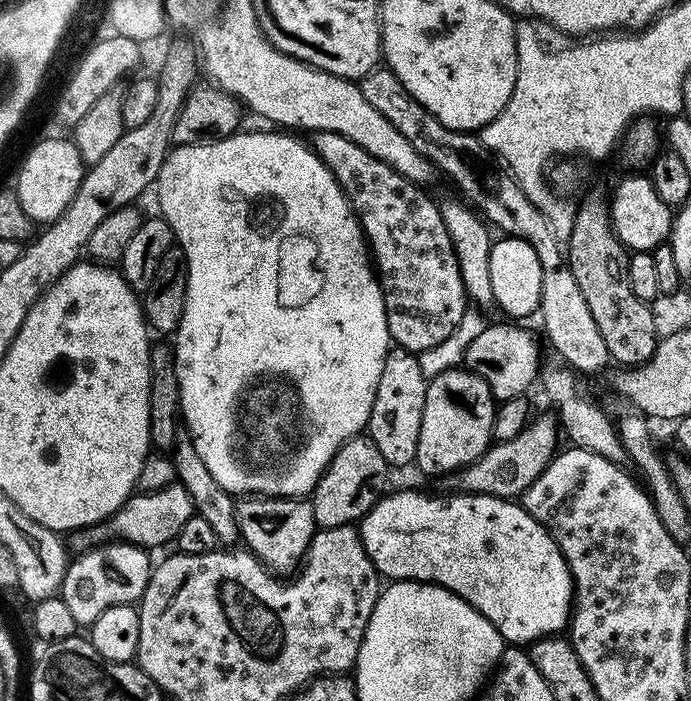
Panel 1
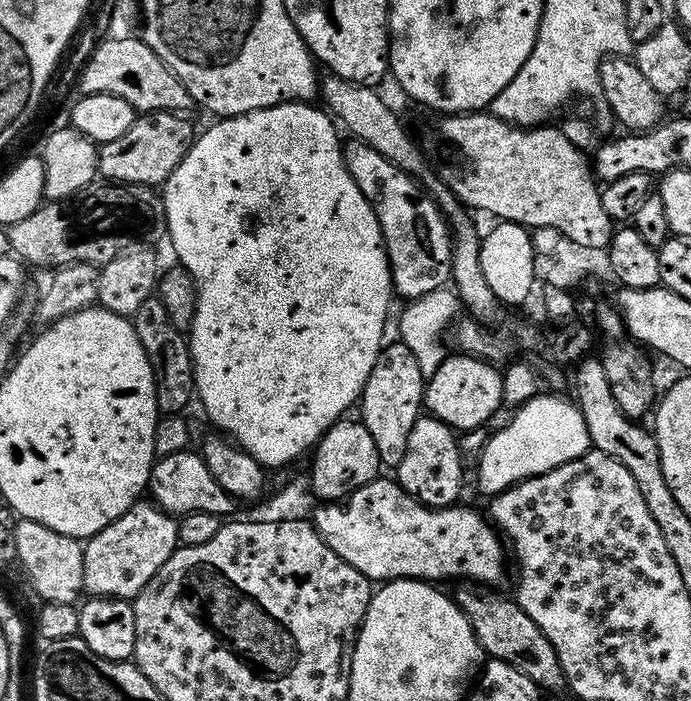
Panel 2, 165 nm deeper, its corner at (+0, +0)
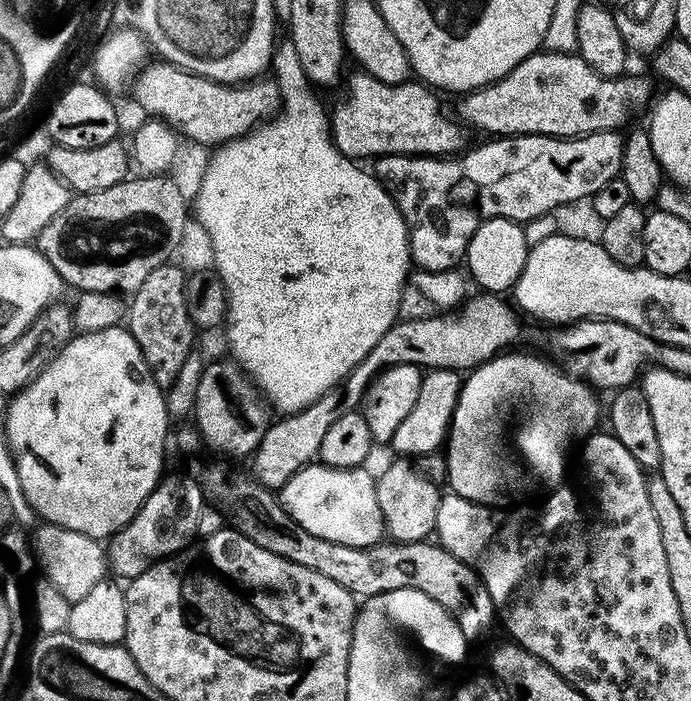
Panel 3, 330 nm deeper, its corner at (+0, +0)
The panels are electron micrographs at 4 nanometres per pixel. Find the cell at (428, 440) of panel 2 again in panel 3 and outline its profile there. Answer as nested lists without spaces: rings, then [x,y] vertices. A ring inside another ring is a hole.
[[[396,458],[396,461],[376,476],[376,493],[382,510],[385,533],[397,544],[409,544],[419,540],[428,540],[436,531],[438,506],[442,495],[432,480],[427,480],[413,461],[408,458]]]

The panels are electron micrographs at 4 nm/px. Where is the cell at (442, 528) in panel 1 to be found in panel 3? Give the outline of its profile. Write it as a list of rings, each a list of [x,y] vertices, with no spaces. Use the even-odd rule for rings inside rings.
[[[313,462],[307,468],[303,468],[290,478],[290,482],[286,482],[286,486],[279,489],[278,495],[281,504],[288,513],[294,518],[294,522],[298,522],[298,526],[302,526],[302,530],[310,530],[310,534],[318,534],[318,538],[326,538],[326,542],[342,542],[342,546],[358,546],[359,548],[369,548],[372,544],[381,543],[385,539],[384,519],[382,518],[382,510],[378,504],[378,494],[376,493],[376,476],[367,472],[367,467],[359,468],[332,468],[329,464],[321,464]]]

